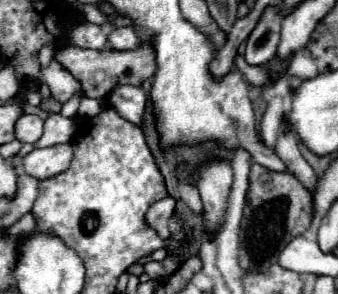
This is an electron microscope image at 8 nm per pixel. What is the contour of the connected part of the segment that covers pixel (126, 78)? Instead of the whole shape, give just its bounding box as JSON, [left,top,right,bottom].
[54,39,156,99]

